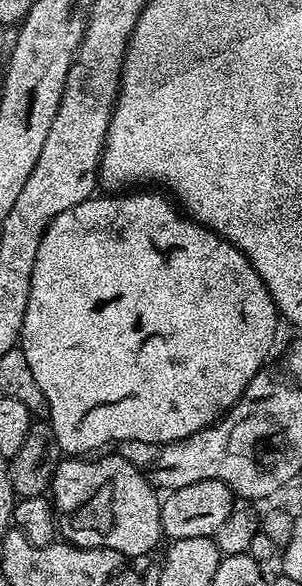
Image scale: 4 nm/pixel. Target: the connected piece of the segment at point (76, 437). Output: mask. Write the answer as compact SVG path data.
M123 191L118 195L99 196L93 195L88 201L82 201L73 207L69 207L69 211L61 211L61 215L57 215L57 219L53 219L53 223L49 223L49 227L41 239L41 247L37 247L37 263L33 267L33 279L29 287L29 303L25 307L25 319L23 320L23 332L21 334L23 354L27 362L29 362L29 367L33 370L33 376L37 379L37 383L43 392L45 410L47 409L48 413L46 416L49 418L49 424L53 427L53 435L56 443L59 444L60 454L63 455L91 455L96 451L106 450L108 448L106 445L110 441L118 443L121 441L132 441L133 439L141 439L141 443L153 443L162 447L173 441L183 440L187 436L192 436L194 432L199 432L208 425L214 424L230 412L233 406L238 404L244 391L247 389L248 383L264 368L263 360L270 355L271 348L275 345L275 332L278 331L279 325L281 326L281 314L275 307L275 300L269 295L267 284L263 282L261 275L257 275L257 271L249 258L233 243L226 241L220 233L206 229L198 221L194 221L193 218L184 215L180 206L166 192Z

